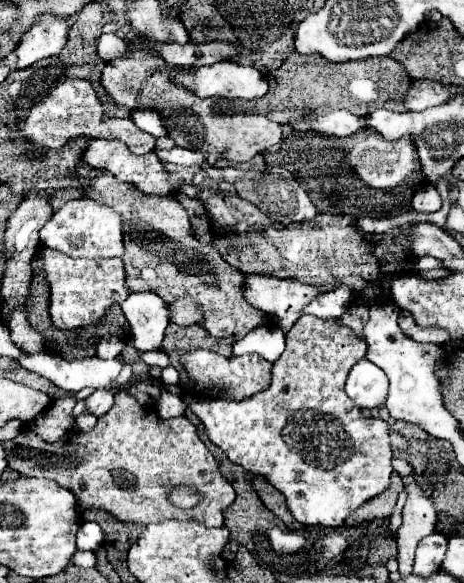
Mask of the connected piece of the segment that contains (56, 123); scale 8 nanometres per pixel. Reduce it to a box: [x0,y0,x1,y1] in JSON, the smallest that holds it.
[20,80,154,154]

